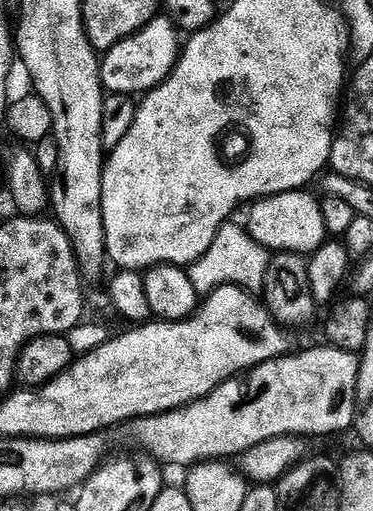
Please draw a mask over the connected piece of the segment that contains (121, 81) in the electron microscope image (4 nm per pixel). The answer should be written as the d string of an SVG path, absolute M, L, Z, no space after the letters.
M168 16L152 18L139 32L104 51L101 63L101 84L110 95L144 95L169 79L179 57L179 31Z

